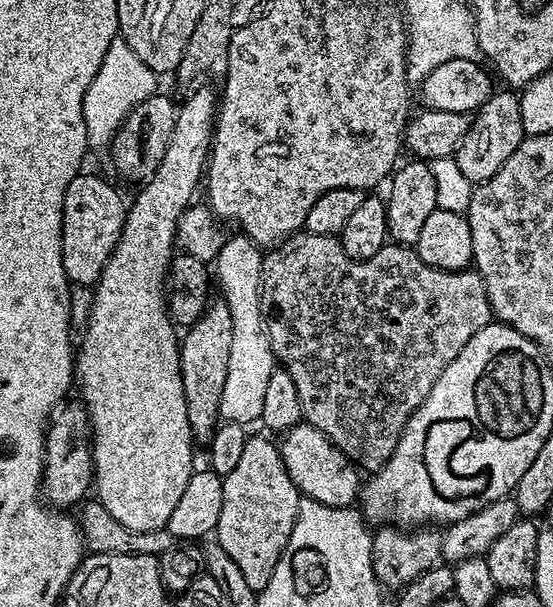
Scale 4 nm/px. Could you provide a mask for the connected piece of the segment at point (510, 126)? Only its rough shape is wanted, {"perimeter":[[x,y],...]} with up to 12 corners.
{"perimeter":[[490,92],[455,159],[491,179],[527,136],[518,94]]}

